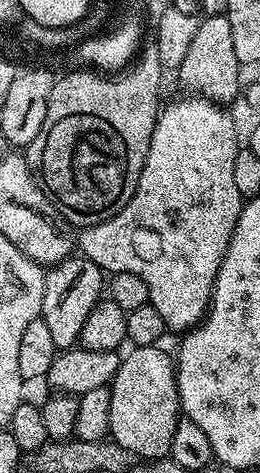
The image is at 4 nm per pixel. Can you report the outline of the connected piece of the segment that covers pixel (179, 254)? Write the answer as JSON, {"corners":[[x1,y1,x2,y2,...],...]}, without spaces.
{"corners":[[183,96,162,107,153,128,151,147,141,168,141,180,125,208,109,220,96,226,80,229,77,250,93,260,105,272,133,272,145,280,149,288,149,304,161,312,168,331,186,332,203,321,211,304,215,277,225,260,229,240,237,228,239,213,243,211,244,197,237,192,233,181,233,160,241,149,235,135,235,122,218,102,198,96]]}

